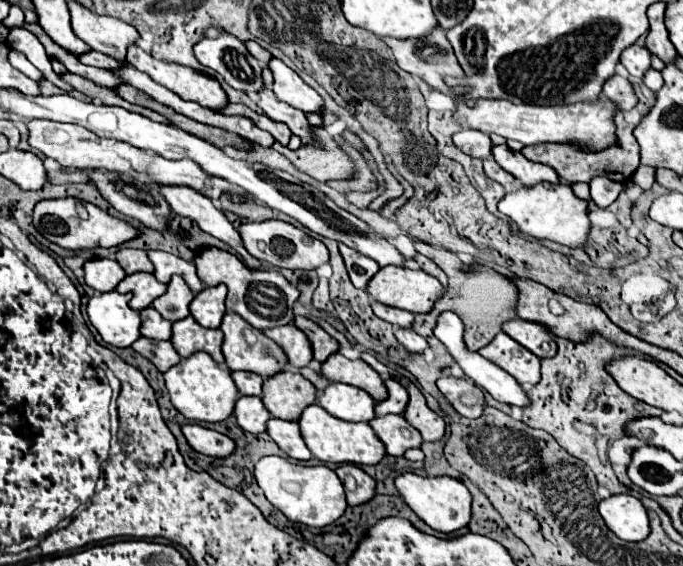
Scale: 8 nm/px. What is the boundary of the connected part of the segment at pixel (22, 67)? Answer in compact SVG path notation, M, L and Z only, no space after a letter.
M11 49L9 51L9 61L19 69L19 71L23 71L27 77L33 77L33 79L41 79L43 75L41 75L41 71L37 69L37 67L33 67L31 63L29 63L29 59L23 55L23 53L19 53L17 49Z

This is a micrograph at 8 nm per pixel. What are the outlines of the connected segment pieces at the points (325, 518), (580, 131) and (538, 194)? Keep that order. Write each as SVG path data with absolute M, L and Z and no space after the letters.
M269 455L255 463L255 479L273 507L285 513L289 521L295 521L307 527L321 529L325 525L331 525L347 509L343 485L335 475L335 471L325 465L309 467L309 465L287 461L285 457Z
M459 97L455 101L453 119L457 123L465 123L469 129L475 129L487 135L497 133L505 139L521 141L523 145L573 141L573 143L579 143L583 149L605 149L607 145L615 141L613 111L615 111L615 105L605 99L593 101L593 103L573 103L573 105L553 105L553 107L515 105L503 99L475 99L473 107L469 107L467 101Z
M537 183L531 189L521 187L519 191L507 193L499 201L499 211L513 219L519 227L519 231L527 237L539 239L539 241L553 241L567 247L583 247L589 241L591 221L587 211L587 201L573 195L571 187L565 183Z

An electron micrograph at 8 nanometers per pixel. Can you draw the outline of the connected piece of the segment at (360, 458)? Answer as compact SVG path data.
M311 403L299 417L299 427L305 445L323 463L355 463L355 465L375 465L385 455L385 445L369 429L369 423L347 423L343 419L331 417L321 405Z

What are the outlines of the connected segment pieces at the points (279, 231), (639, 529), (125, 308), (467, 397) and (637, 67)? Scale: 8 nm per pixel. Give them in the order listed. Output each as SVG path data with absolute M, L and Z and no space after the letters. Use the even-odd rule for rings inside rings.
M269 219L269 221L261 221L261 223L245 223L239 227L239 233L243 237L243 243L247 247L247 251L257 257L263 259L275 267L285 267L285 269L317 269L319 265L329 261L329 249L325 247L323 241L307 235L303 229L287 223L287 221L279 221L279 219Z
M611 495L599 503L605 525L623 541L643 541L649 535L649 517L633 495Z
M99 293L87 303L87 315L103 341L115 347L129 347L141 337L141 317L129 307L131 293Z
M441 377L437 381L439 391L463 417L479 417L483 409L483 391L473 383L457 377Z
M631 45L621 53L621 63L625 65L625 69L629 71L629 75L641 79L641 75L651 67L649 61L649 51L645 47L639 45Z

